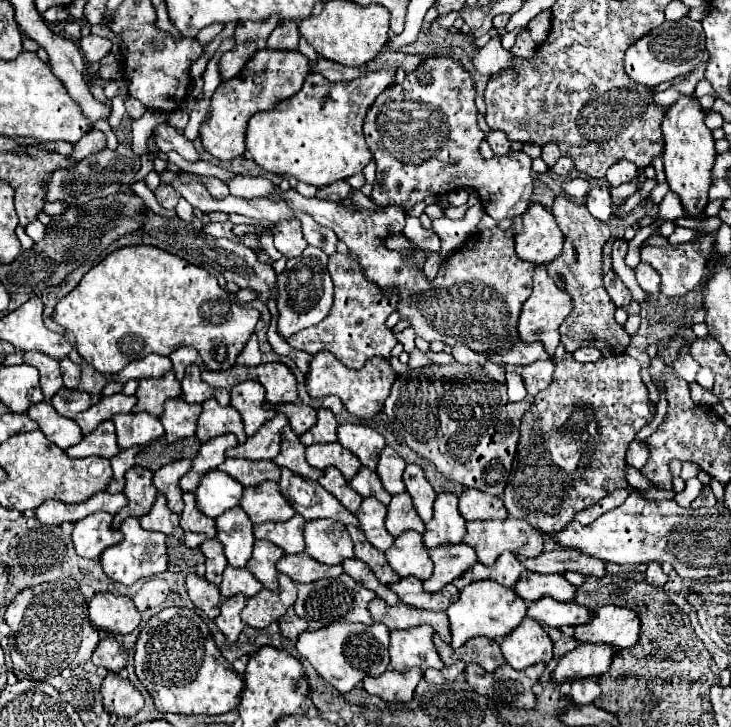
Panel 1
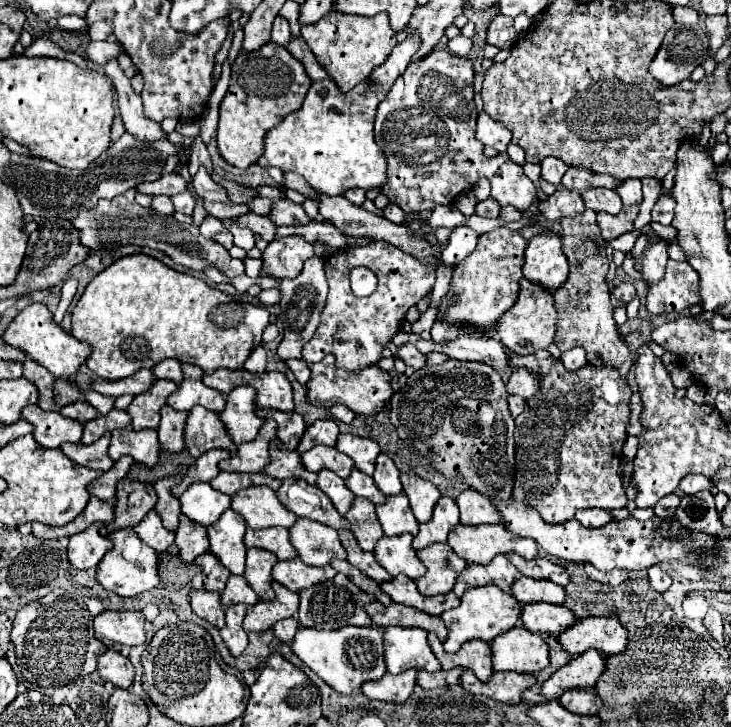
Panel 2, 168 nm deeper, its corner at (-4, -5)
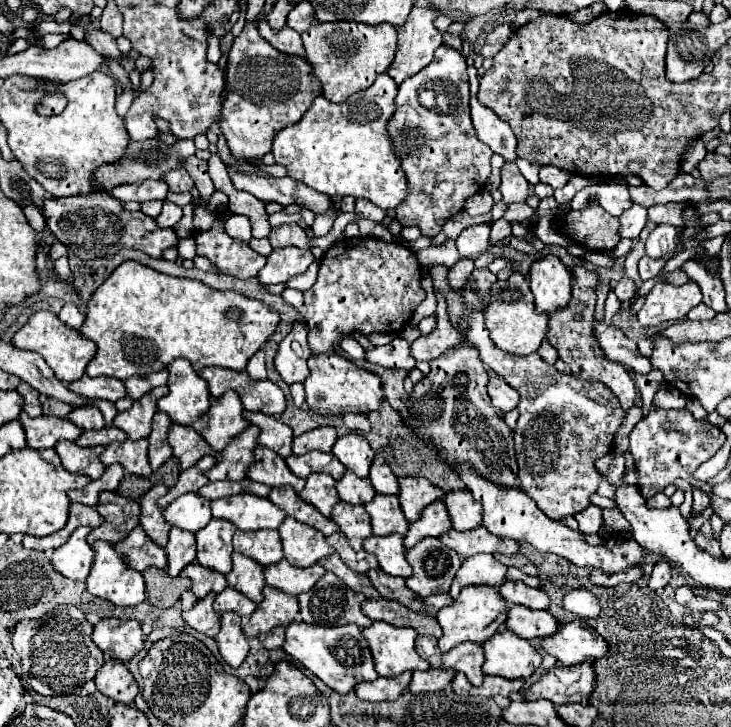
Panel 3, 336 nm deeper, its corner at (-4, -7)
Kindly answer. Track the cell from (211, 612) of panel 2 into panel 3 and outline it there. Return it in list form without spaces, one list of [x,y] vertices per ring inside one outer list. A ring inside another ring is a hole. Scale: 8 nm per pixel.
[[[208,594],[206,598],[198,600],[188,612],[182,612],[182,618],[186,620],[188,626],[196,628],[198,632],[204,632],[206,636],[216,636],[220,632],[220,616],[212,608],[216,594]]]

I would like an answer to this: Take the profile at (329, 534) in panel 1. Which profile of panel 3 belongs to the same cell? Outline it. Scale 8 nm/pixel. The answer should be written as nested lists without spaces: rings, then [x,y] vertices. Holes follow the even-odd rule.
[[[288,516],[278,532],[284,546],[284,558],[294,566],[308,568],[314,566],[320,558],[334,554],[334,548],[326,544],[326,536],[308,524],[298,522],[296,518]]]

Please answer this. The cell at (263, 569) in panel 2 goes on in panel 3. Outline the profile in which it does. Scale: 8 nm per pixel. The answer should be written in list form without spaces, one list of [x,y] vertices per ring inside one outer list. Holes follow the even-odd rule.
[[[234,552],[232,554],[232,562],[234,562],[234,568],[232,572],[226,576],[228,584],[232,588],[238,588],[242,594],[246,594],[252,602],[262,602],[264,596],[262,596],[262,588],[266,586],[266,580],[264,580],[264,568],[262,564],[258,564],[256,560],[244,556],[244,554],[238,554]]]

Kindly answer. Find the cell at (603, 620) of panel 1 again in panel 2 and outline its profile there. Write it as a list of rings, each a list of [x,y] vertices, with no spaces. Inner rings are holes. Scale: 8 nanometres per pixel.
[[[584,618],[576,620],[576,624],[556,640],[572,656],[580,656],[588,648],[612,656],[626,648],[626,630],[620,626],[618,618]]]

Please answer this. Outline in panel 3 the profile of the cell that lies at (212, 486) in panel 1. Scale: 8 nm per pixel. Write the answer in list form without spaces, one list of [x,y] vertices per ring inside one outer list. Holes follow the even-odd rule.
[[[188,492],[188,494],[176,498],[164,510],[164,518],[166,518],[166,522],[170,522],[176,528],[182,528],[188,532],[198,532],[212,520],[210,500],[196,492]]]

